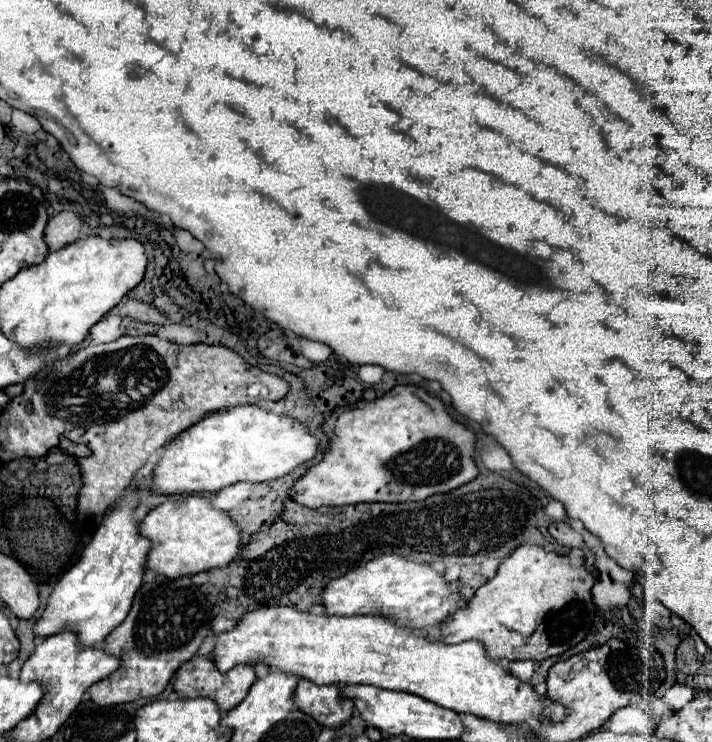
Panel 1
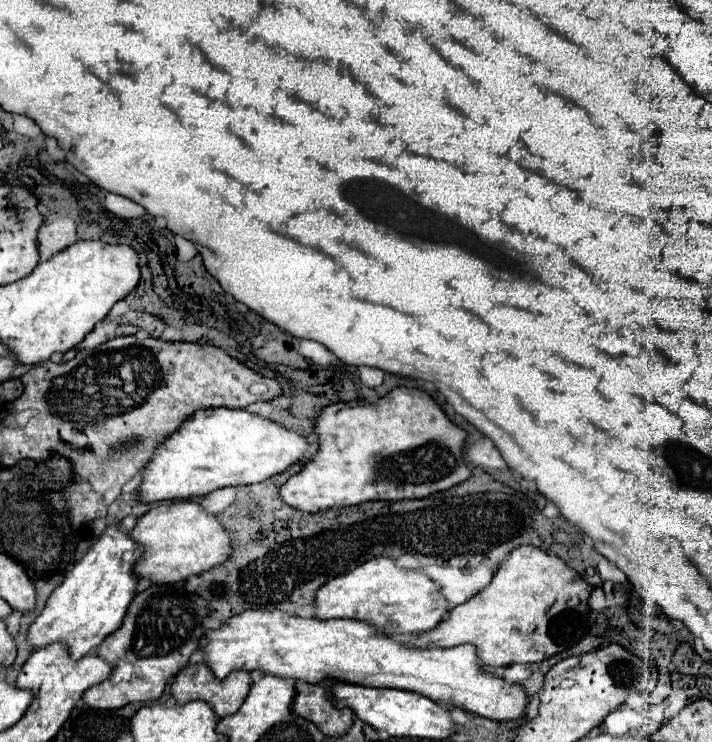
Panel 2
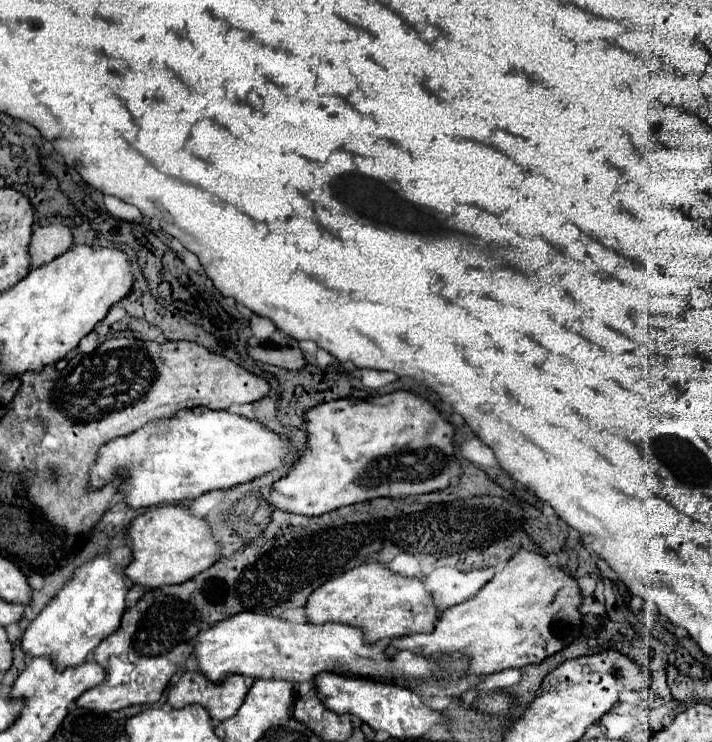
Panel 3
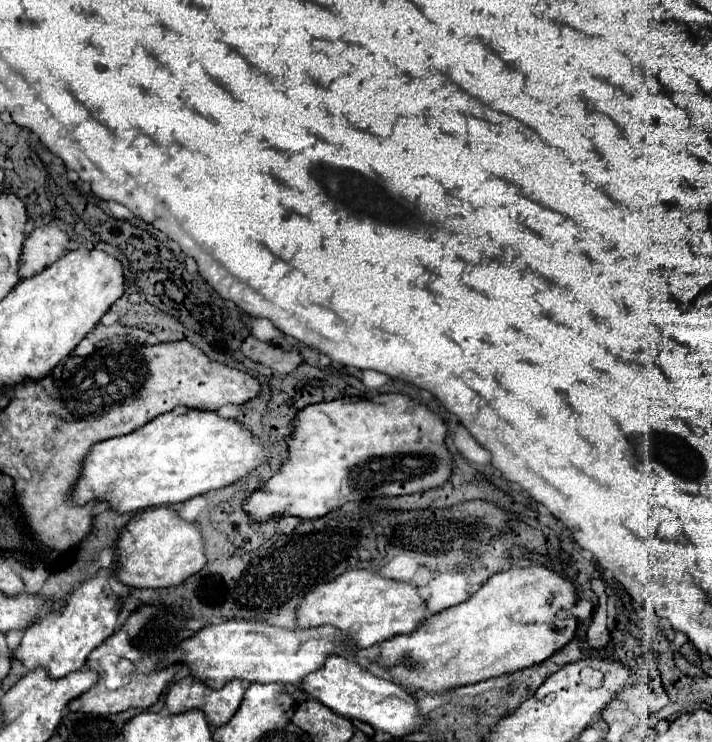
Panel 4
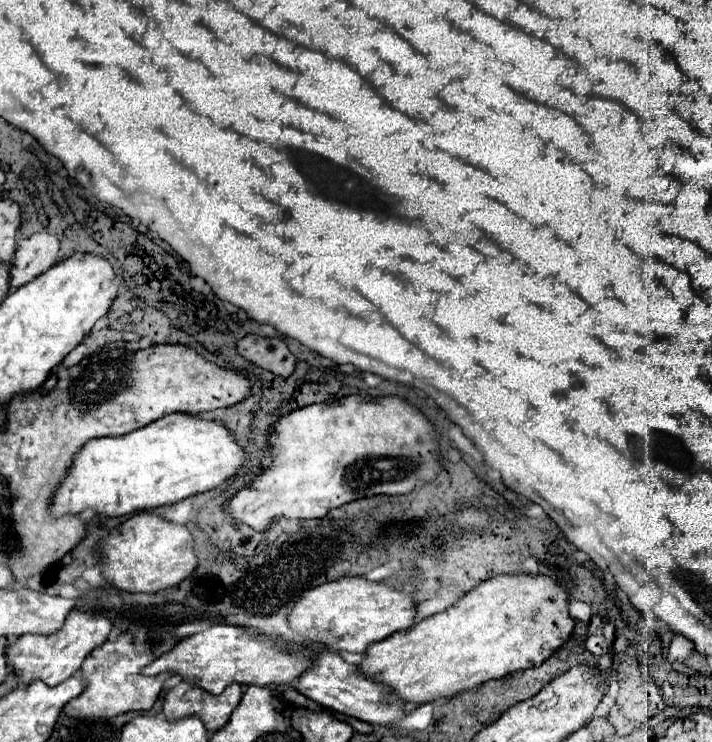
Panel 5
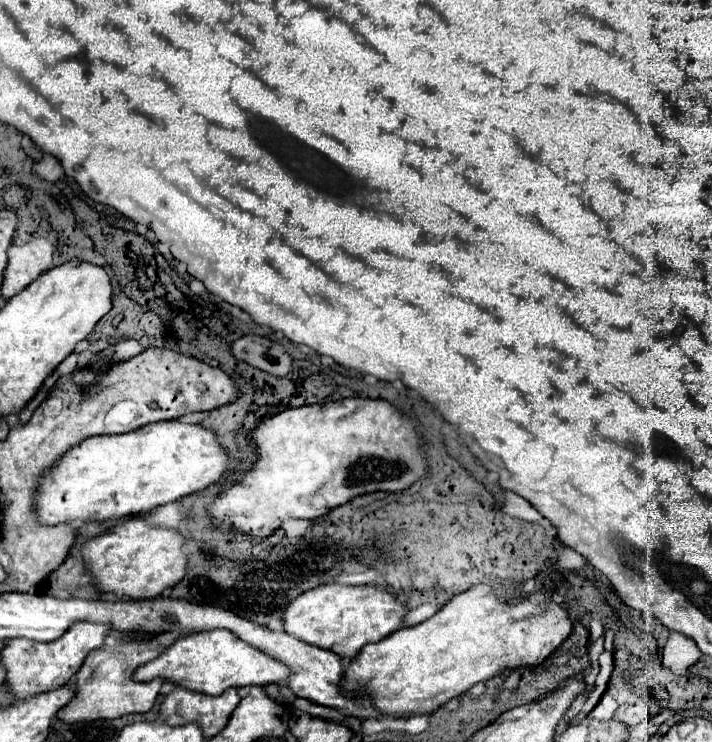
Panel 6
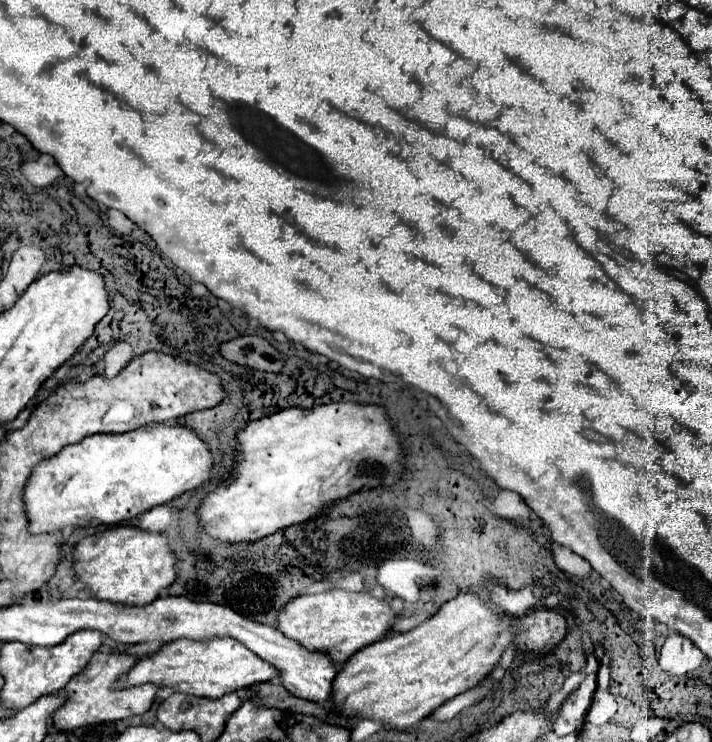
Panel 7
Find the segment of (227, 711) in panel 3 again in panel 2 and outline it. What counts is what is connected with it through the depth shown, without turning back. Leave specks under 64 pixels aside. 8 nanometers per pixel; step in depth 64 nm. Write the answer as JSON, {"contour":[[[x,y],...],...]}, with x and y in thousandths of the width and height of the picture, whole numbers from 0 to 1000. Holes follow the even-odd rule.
{"contour":[[[267,895],[267,898],[256,900],[256,903],[247,908],[247,914],[244,914],[242,925],[239,925],[239,935],[242,935],[242,941],[244,941],[247,949],[258,949],[258,946],[270,946],[270,943],[292,946],[292,949],[298,951],[298,957],[303,960],[303,965],[306,965],[306,968],[315,968],[315,965],[329,962],[329,960],[340,951],[343,941],[348,938],[351,919],[354,919],[354,916],[351,916],[351,908],[343,906],[343,903],[329,903],[329,906],[320,908],[315,916],[306,916],[306,914],[295,906],[295,900],[292,900],[289,895]]]}

